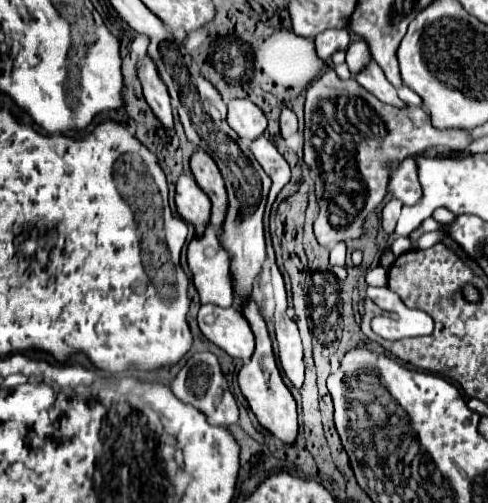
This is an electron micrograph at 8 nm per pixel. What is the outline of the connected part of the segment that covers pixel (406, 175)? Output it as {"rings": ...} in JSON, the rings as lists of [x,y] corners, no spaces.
{"rings":[[[408,161],[402,163],[400,169],[396,169],[390,175],[390,191],[404,205],[414,205],[422,193],[422,187],[418,181],[418,165]]]}

